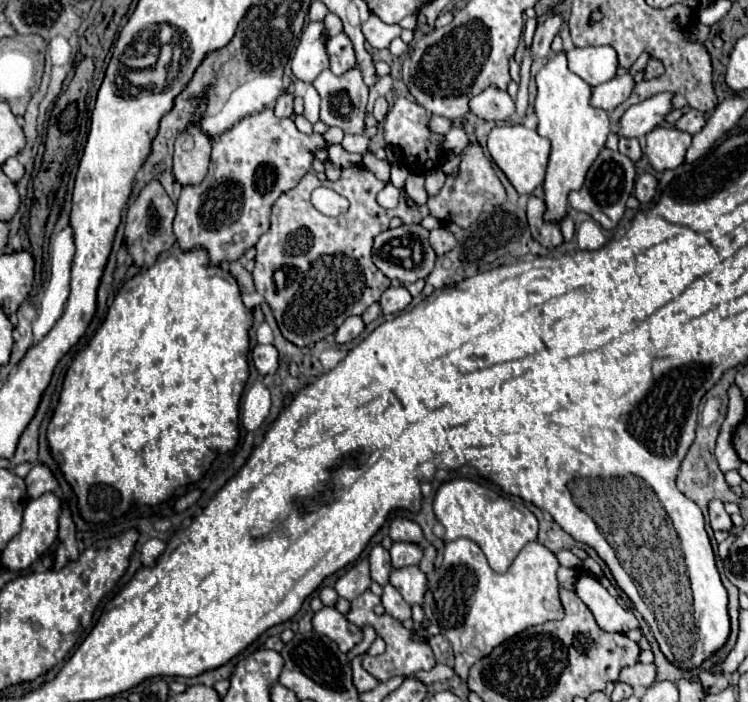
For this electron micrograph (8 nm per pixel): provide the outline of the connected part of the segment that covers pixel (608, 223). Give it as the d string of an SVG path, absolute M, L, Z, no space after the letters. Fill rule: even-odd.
M602 149L598 159L588 169L588 175L586 175L586 181L584 181L582 189L580 191L572 191L568 195L568 203L570 203L572 209L588 213L604 229L614 229L616 223L624 215L626 201L628 201L628 197L630 197L630 193L634 189L634 179L636 179L636 167L626 155L620 155L618 151Z

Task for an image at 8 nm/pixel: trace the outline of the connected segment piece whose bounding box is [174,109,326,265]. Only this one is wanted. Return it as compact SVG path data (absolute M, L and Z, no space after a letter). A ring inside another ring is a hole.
M264 109L256 115L244 117L238 121L232 129L222 133L212 143L212 161L210 171L204 177L200 185L188 185L182 187L180 199L178 199L178 215L174 219L174 235L178 239L178 245L184 249L192 249L196 245L202 245L210 253L210 261L214 265L220 265L224 261L234 261L244 255L244 251L252 245L256 245L258 237L268 231L270 227L270 207L276 203L276 199L284 193L296 187L296 183L312 169L314 151L324 149L326 139L318 133L304 135L296 129L294 121L290 117L278 119L272 109Z

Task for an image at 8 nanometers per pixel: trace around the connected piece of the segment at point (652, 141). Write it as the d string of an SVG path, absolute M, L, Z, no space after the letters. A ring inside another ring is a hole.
M656 127L646 135L646 155L656 171L676 169L684 163L692 137L676 127Z

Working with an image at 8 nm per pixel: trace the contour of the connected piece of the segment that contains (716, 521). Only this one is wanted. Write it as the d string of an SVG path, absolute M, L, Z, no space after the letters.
M712 501L708 505L708 511L710 511L710 525L714 531L730 531L732 529L732 521L730 521L730 515L724 511L724 503L722 501Z

